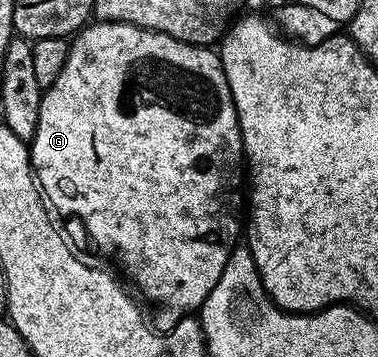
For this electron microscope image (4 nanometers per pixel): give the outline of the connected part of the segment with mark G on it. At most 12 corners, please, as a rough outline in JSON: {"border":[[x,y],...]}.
{"border":[[87,23],[30,167],[169,330],[240,240],[213,47]]}

